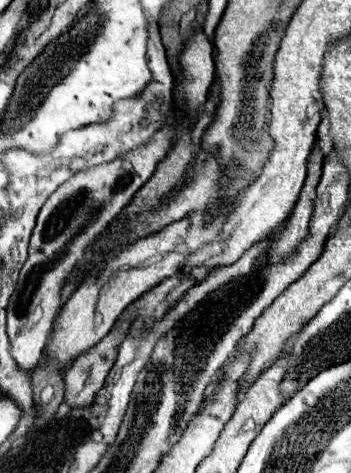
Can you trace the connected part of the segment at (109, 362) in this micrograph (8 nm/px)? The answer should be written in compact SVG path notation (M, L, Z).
M124 315L98 345L84 351L84 355L78 355L66 369L66 395L72 407L86 407L92 403L96 391L104 385L104 379L116 361L118 345L122 341L120 321L124 321Z

